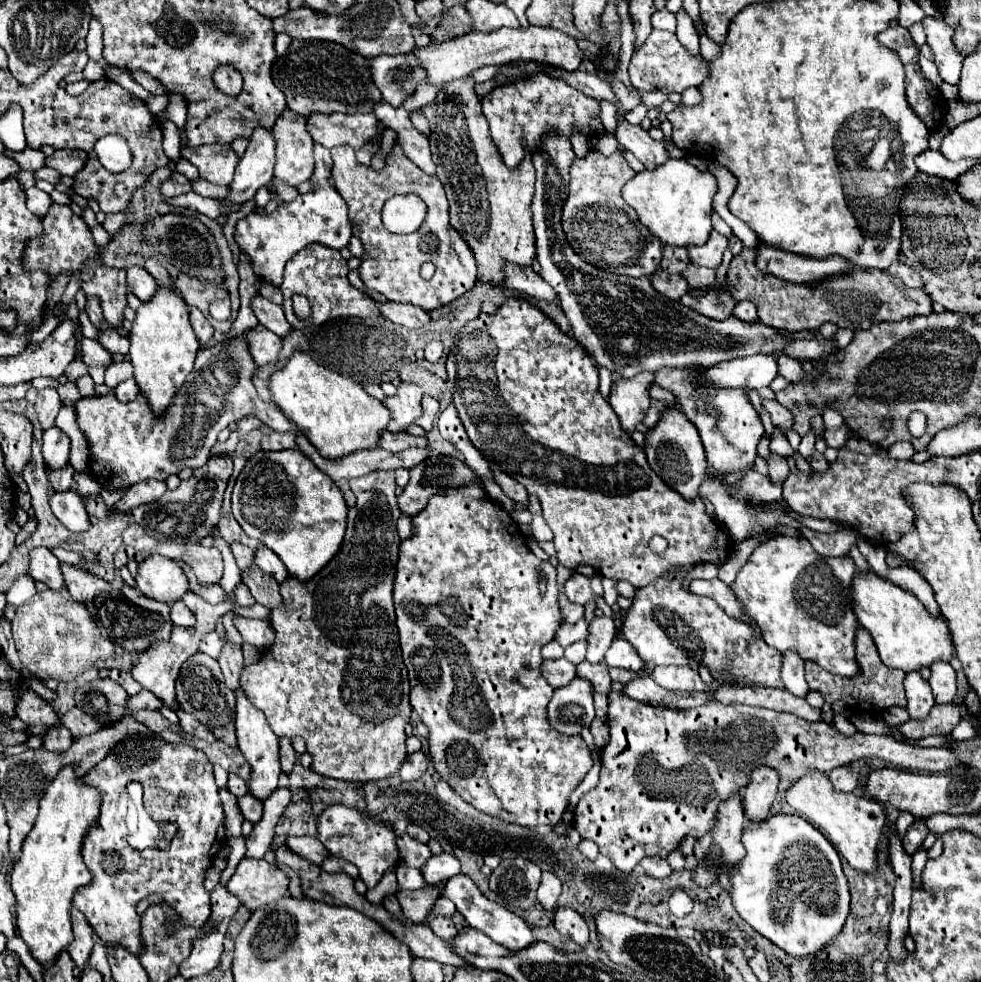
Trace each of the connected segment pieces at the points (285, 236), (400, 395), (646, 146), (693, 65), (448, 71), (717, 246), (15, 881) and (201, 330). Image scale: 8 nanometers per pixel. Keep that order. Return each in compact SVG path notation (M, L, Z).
M314 143L314 161L316 161L316 167L310 177L312 191L308 191L306 195L298 195L290 203L280 203L278 209L268 215L250 213L248 217L240 219L236 225L234 239L240 245L240 249L248 255L254 273L258 275L258 279L268 281L276 287L282 285L284 265L306 245L320 243L330 249L342 249L348 245L352 237L346 201L330 185L330 171L332 171L330 151Z
M400 383L396 395L384 397L382 403L392 413L392 419L386 429L398 433L404 431L406 425L414 423L422 415L420 399L422 399L422 389L414 383Z
M618 119L614 133L618 141L644 163L646 169L654 169L668 159L664 143L650 139L640 125L630 125L626 119Z
M654 29L642 49L638 49L630 61L630 81L634 87L644 91L662 91L662 93L682 93L688 87L698 87L708 75L704 59L692 57L670 31Z
M528 27L528 29L498 29L490 33L476 33L470 31L462 37L442 41L442 43L430 43L422 49L414 47L412 51L418 59L420 65L426 69L428 83L430 85L442 85L446 81L454 81L460 77L468 77L472 71L486 67L486 65L504 65L516 59L526 59L526 61L542 61L550 65L558 65L566 71L578 71L578 65L582 61L582 51L578 49L576 41L568 35L562 35L560 31L552 27Z
M712 231L708 243L688 247L688 257L694 265L716 269L722 263L722 253L724 253L726 245L728 245L728 239L716 231Z
M64 767L48 785L40 799L40 811L32 831L26 835L22 853L10 873L12 891L16 895L18 933L40 965L50 965L72 943L70 907L72 895L80 885L92 881L90 871L82 863L80 849L86 827L98 815L98 791L82 787L70 767Z
M192 307L192 309L190 309L190 321L192 321L194 333L196 333L200 345L208 345L208 343L212 341L214 329L212 329L212 325L206 321L206 317L202 315L202 311L196 309L196 307Z

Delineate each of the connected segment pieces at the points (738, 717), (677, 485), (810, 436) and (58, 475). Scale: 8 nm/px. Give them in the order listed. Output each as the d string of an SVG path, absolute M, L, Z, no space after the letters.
M612 691L608 695L608 727L610 741L600 753L600 781L578 801L574 811L574 827L584 839L594 841L600 853L608 855L610 861L624 873L630 873L642 857L666 857L686 835L696 837L710 831L718 803L734 795L734 791L740 791L740 787L746 787L750 781L750 771L760 765L774 767L778 775L788 781L798 779L798 775L804 775L810 767L818 767L828 773L842 763L852 763L864 757L882 759L900 769L924 773L950 771L960 765L958 757L950 749L918 747L896 741L894 737L866 735L860 731L846 737L834 725L824 721L810 723L786 711L748 707L740 703L724 705L714 699L692 709L668 709L646 705L626 697L624 693Z
M668 407L662 411L660 421L646 433L644 451L650 467L660 475L660 479L668 487L678 491L684 499L698 497L698 487L706 479L708 463L696 427L686 419L686 415L678 407Z
M810 429L810 431L802 437L802 443L800 443L800 447L798 447L798 453L800 453L804 459L808 459L808 457L812 455L812 451L814 451L814 439L816 439L814 429Z
M68 463L68 467L62 467L62 469L54 469L50 471L50 485L54 491L68 491L72 489L72 475L74 475L74 467Z

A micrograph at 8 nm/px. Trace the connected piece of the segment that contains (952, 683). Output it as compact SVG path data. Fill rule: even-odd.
M936 661L930 665L930 687L934 691L936 703L950 703L956 695L956 673L950 663Z

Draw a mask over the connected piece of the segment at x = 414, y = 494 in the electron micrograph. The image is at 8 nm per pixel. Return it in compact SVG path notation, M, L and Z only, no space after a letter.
M432 455L420 465L410 469L410 481L398 495L398 507L402 513L414 517L428 503L428 497L442 487L460 487L476 481L476 473L460 459L448 455Z

